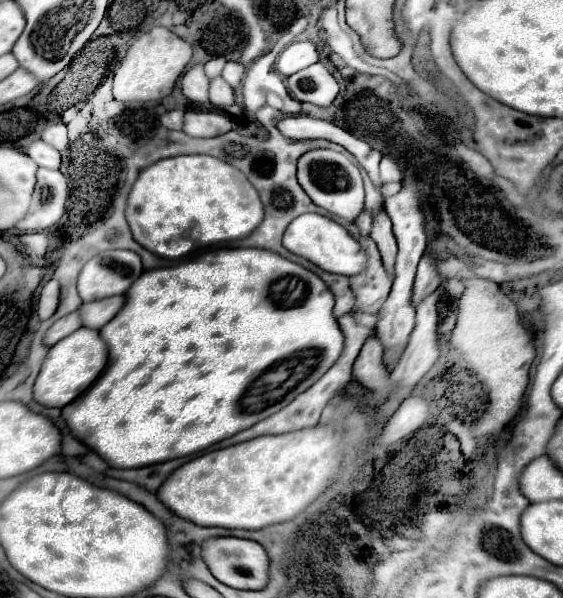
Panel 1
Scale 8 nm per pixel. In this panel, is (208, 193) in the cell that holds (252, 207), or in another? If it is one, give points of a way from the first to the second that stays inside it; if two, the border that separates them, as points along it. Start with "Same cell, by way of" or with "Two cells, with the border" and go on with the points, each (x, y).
Same cell, by way of (248, 212)

